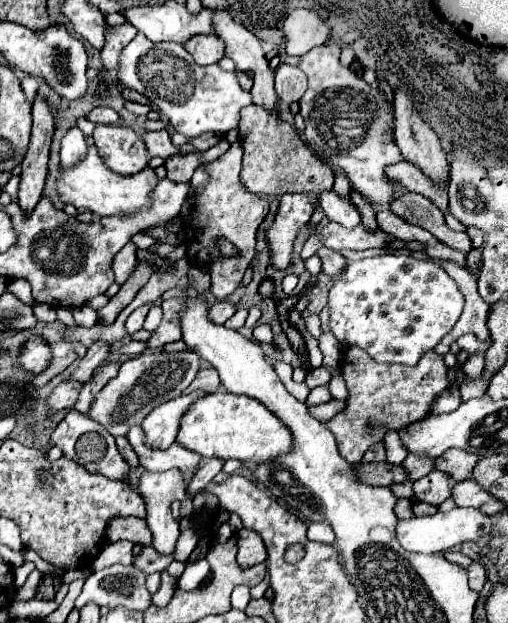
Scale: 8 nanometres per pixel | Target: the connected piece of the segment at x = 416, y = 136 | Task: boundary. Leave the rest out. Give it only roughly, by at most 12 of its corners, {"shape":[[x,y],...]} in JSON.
{"shape":[[411,97],[393,99],[401,155],[445,187],[449,163]]}

